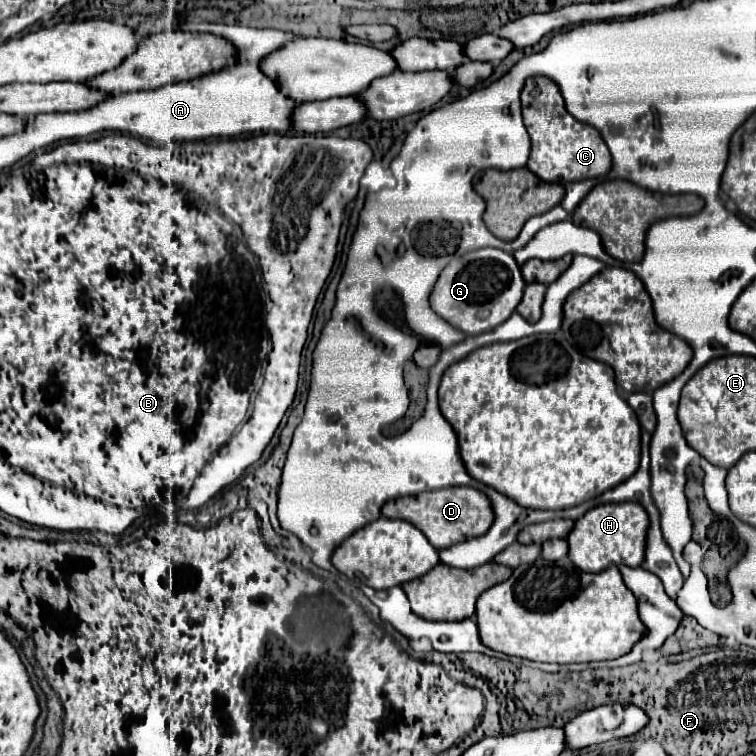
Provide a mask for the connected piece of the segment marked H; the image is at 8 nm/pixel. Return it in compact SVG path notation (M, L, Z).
M604 503L588 513L584 513L574 529L568 535L570 543L570 559L580 569L590 573L600 573L610 565L620 565L620 561L628 567L640 567L646 553L646 533L650 527L650 519L646 509L640 503Z

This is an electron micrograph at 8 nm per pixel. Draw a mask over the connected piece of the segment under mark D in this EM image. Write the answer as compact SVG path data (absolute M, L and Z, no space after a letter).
M446 487L438 491L424 491L418 495L396 497L382 507L382 515L388 519L410 521L412 525L422 529L422 533L436 549L444 549L454 543L484 535L494 521L494 509L490 499L472 487Z

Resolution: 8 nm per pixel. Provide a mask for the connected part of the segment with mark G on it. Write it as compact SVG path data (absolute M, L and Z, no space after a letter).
M478 249L452 259L442 271L430 295L432 309L452 327L466 335L486 333L504 323L518 307L524 291L524 279L516 259L502 249Z

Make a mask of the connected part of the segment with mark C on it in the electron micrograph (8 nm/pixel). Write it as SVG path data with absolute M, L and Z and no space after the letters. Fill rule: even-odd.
M530 77L522 91L522 115L532 141L528 169L548 183L568 185L582 179L598 179L612 169L612 155L600 133L576 121L564 107L558 85L548 77Z

